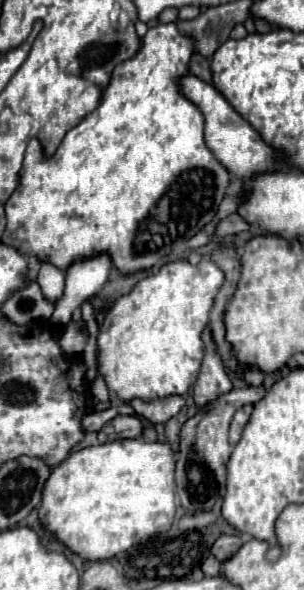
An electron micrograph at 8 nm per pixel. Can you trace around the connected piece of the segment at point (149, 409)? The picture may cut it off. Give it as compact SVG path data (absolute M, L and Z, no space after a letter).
M173 394L173 396L165 396L165 398L155 398L149 402L135 398L135 400L129 400L127 404L133 406L133 410L141 418L145 418L153 424L167 424L167 420L177 416L177 412L185 406L185 396Z

